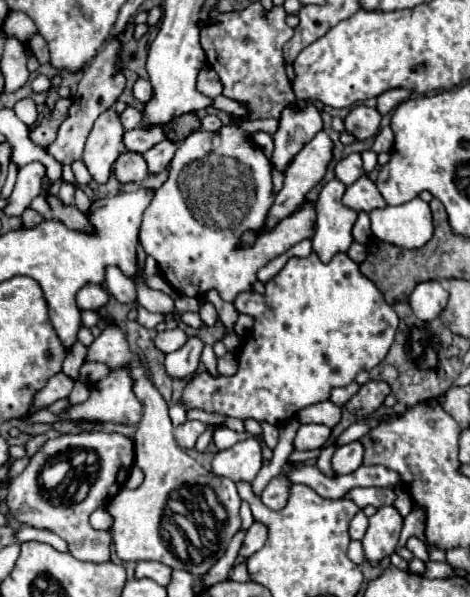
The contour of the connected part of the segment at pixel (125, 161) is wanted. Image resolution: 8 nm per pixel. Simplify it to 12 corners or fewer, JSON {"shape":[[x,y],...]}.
{"shape":[[134,151],[122,153],[114,163],[120,183],[148,177],[144,157]]}

